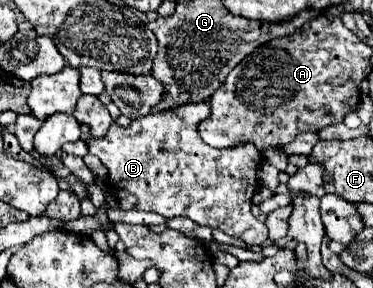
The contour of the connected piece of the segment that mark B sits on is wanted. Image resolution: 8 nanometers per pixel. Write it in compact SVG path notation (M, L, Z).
M189 103L169 111L151 113L141 119L133 119L131 125L119 127L111 125L107 135L101 139L89 139L89 153L97 155L101 163L109 169L109 187L113 191L123 189L129 195L137 197L135 209L153 211L169 217L189 217L197 225L205 225L211 229L221 229L231 237L243 239L247 245L261 245L267 241L267 227L251 215L251 197L259 187L257 169L261 165L261 151L253 147L253 143L239 143L229 149L213 149L209 147L201 135L197 135L197 127L201 121L209 117L209 103Z

